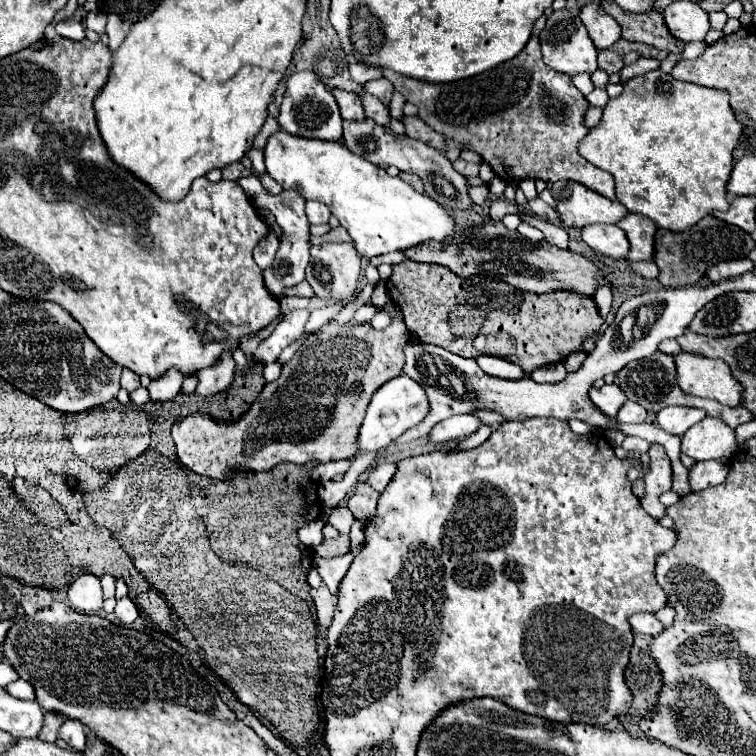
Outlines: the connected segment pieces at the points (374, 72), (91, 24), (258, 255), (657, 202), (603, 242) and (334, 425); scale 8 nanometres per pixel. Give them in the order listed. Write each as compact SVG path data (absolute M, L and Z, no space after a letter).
M353 62L349 64L349 72L351 72L351 78L359 84L365 84L369 80L377 80L377 78L383 78L383 72L379 68L373 68L373 66L367 66L363 62Z
M89 12L85 18L85 26L89 30L95 30L97 34L103 34L105 32L105 20L107 20L107 16L103 12Z
M269 228L269 232L259 240L259 244L255 246L253 250L253 256L255 256L255 262L261 270L265 270L267 266L273 264L273 256L277 252L277 246L279 246L279 240L275 236L275 230Z
M651 70L643 76L631 78L617 98L611 98L603 110L603 118L597 128L579 142L579 154L609 172L617 188L617 200L629 210L651 218L659 228L671 232L683 232L697 224L713 210L727 210L727 180L733 170L733 148L741 136L741 122L729 106L729 94L683 82L671 74Z
M607 224L587 226L581 230L581 236L593 250L605 256L611 256L615 260L627 258L629 240L619 226L607 226Z
M329 320L317 332L307 336L303 346L295 352L295 356L283 364L279 380L265 384L259 398L247 410L247 414L235 424L219 424L207 414L191 414L181 418L173 426L173 442L179 454L179 460L187 464L197 474L209 478L225 478L237 468L267 472L275 468L279 462L307 464L309 460L329 462L353 458L359 452L357 438L359 428L363 424L363 416L367 412L367 404L371 396L391 378L401 376L403 372L403 344L409 342L409 332L405 324L399 320L385 330L375 330L371 324L337 324Z

